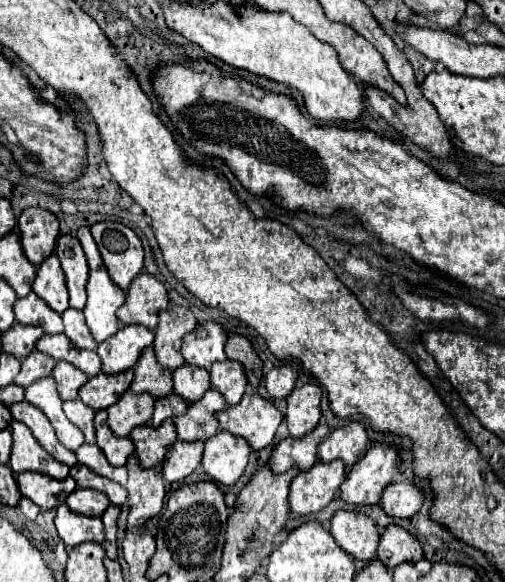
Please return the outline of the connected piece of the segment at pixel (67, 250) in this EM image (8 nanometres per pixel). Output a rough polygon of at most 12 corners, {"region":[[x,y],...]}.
{"region":[[75,235],[55,253],[65,271],[69,307],[85,307],[87,259]]}

